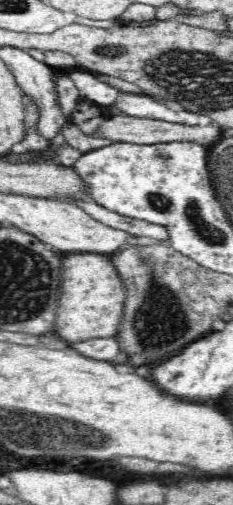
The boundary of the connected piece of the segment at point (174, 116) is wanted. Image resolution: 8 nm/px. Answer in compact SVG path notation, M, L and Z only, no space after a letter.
M120 92L111 105L125 116L157 119L182 125L198 125L198 114L167 102L152 99L152 96Z

